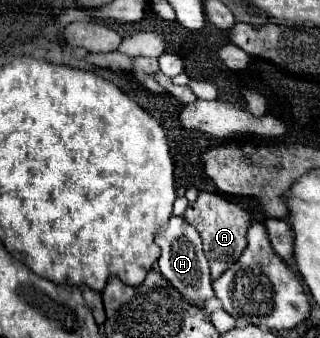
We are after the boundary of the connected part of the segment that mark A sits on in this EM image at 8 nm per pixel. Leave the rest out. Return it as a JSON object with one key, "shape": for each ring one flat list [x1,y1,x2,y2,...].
{"shape":[[200,192,198,200,186,208,184,218,186,218,188,224,192,224,200,232,200,236,204,240,204,254,206,254,206,258,210,262,212,278,216,280,244,252,244,248,246,248,246,230,248,230,248,224,252,222,250,214,244,208,240,208,238,204,226,200,220,194]]}

